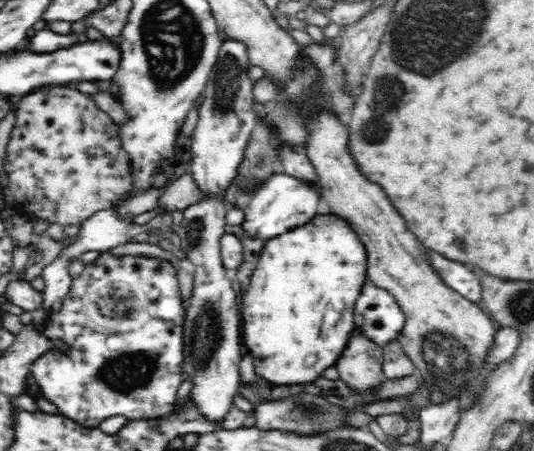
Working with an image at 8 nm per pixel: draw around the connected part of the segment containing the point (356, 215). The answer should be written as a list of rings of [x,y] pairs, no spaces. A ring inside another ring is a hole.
[[[323,111],[321,115],[313,115],[313,119],[306,121],[306,128],[311,129],[309,143],[305,147],[305,154],[314,165],[315,172],[319,175],[318,187],[320,193],[329,205],[331,213],[346,219],[355,230],[359,239],[363,242],[367,252],[367,273],[369,278],[389,290],[401,306],[406,317],[406,324],[397,340],[403,351],[415,365],[412,375],[419,378],[419,385],[423,383],[427,391],[431,391],[434,402],[449,404],[456,401],[460,413],[467,413],[467,409],[473,409],[478,401],[483,401],[483,393],[487,391],[487,384],[492,379],[492,374],[502,365],[503,361],[495,369],[485,367],[485,356],[493,345],[495,332],[493,320],[487,309],[483,309],[480,303],[475,303],[461,293],[451,289],[431,266],[431,262],[425,255],[425,247],[415,241],[413,233],[407,233],[407,225],[403,225],[403,217],[395,213],[395,207],[391,201],[387,201],[387,195],[377,185],[371,185],[371,181],[363,181],[359,177],[361,173],[355,171],[355,163],[348,151],[348,129],[335,115]]]

